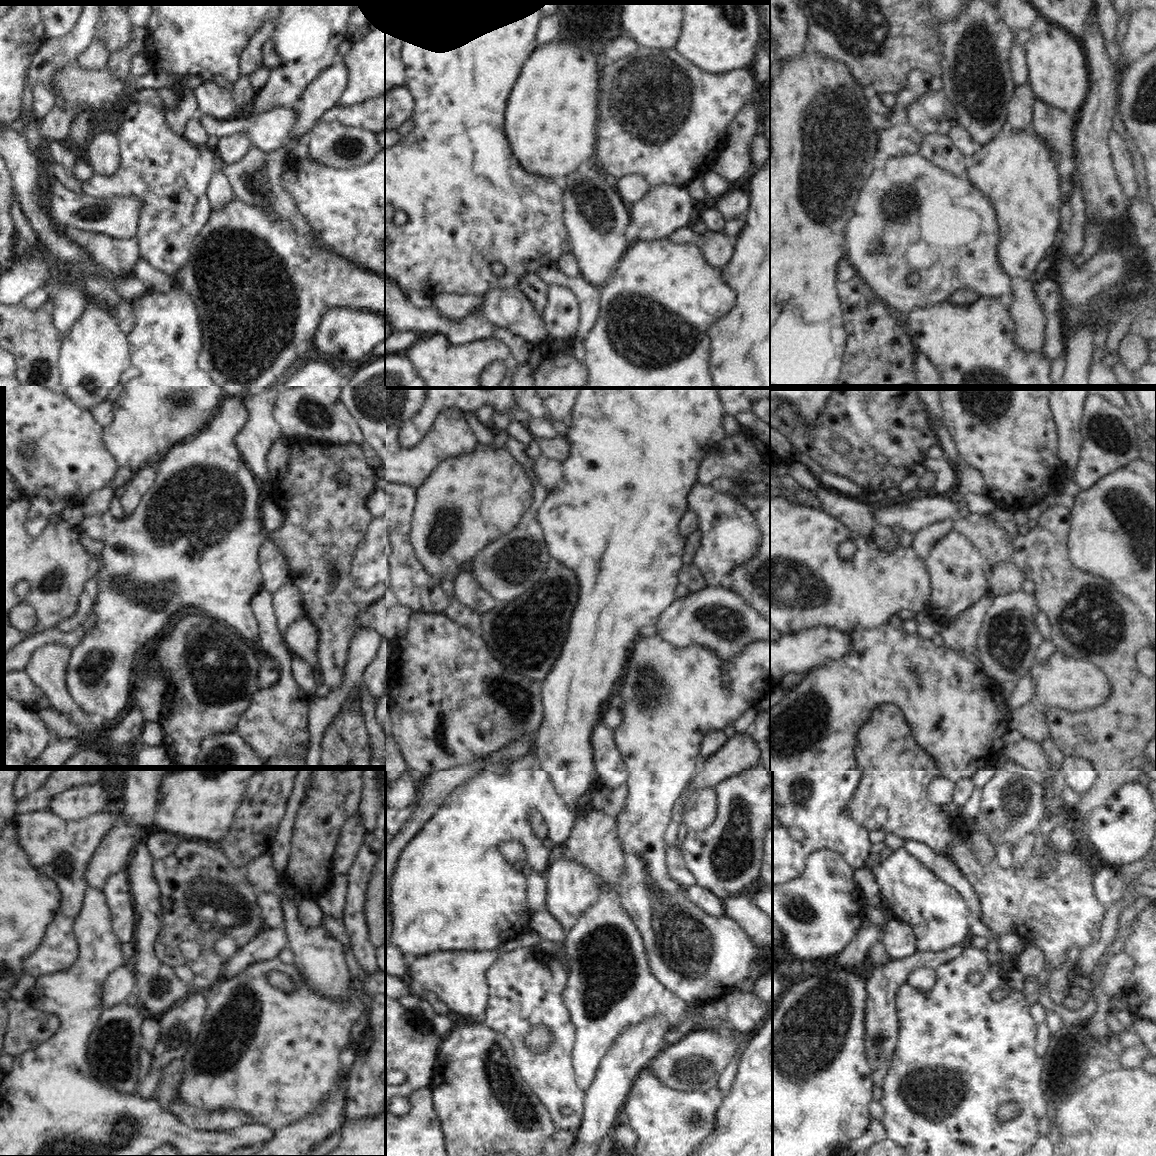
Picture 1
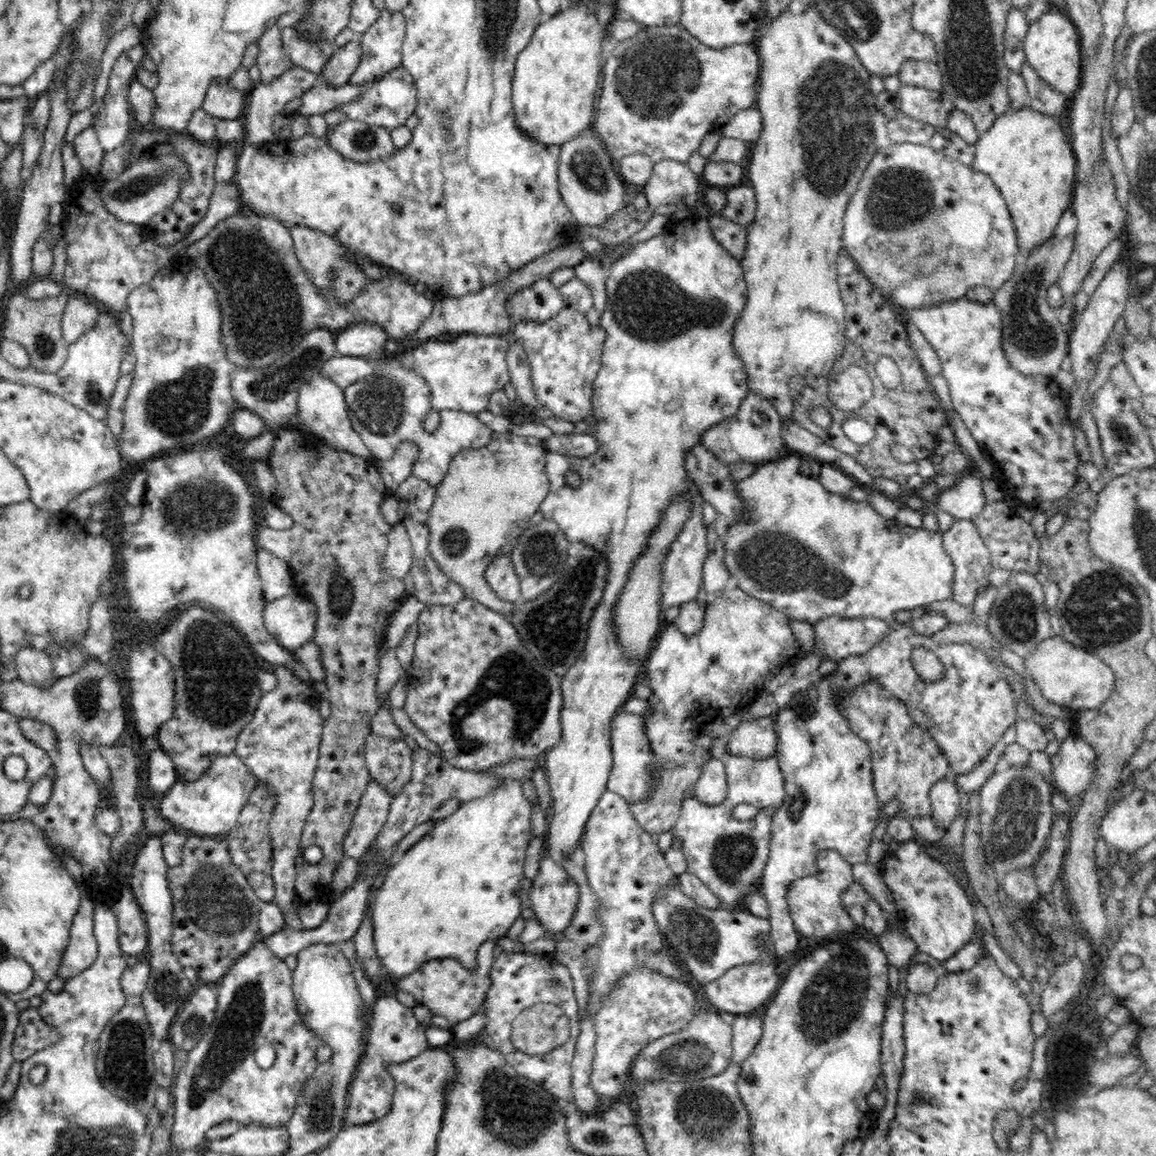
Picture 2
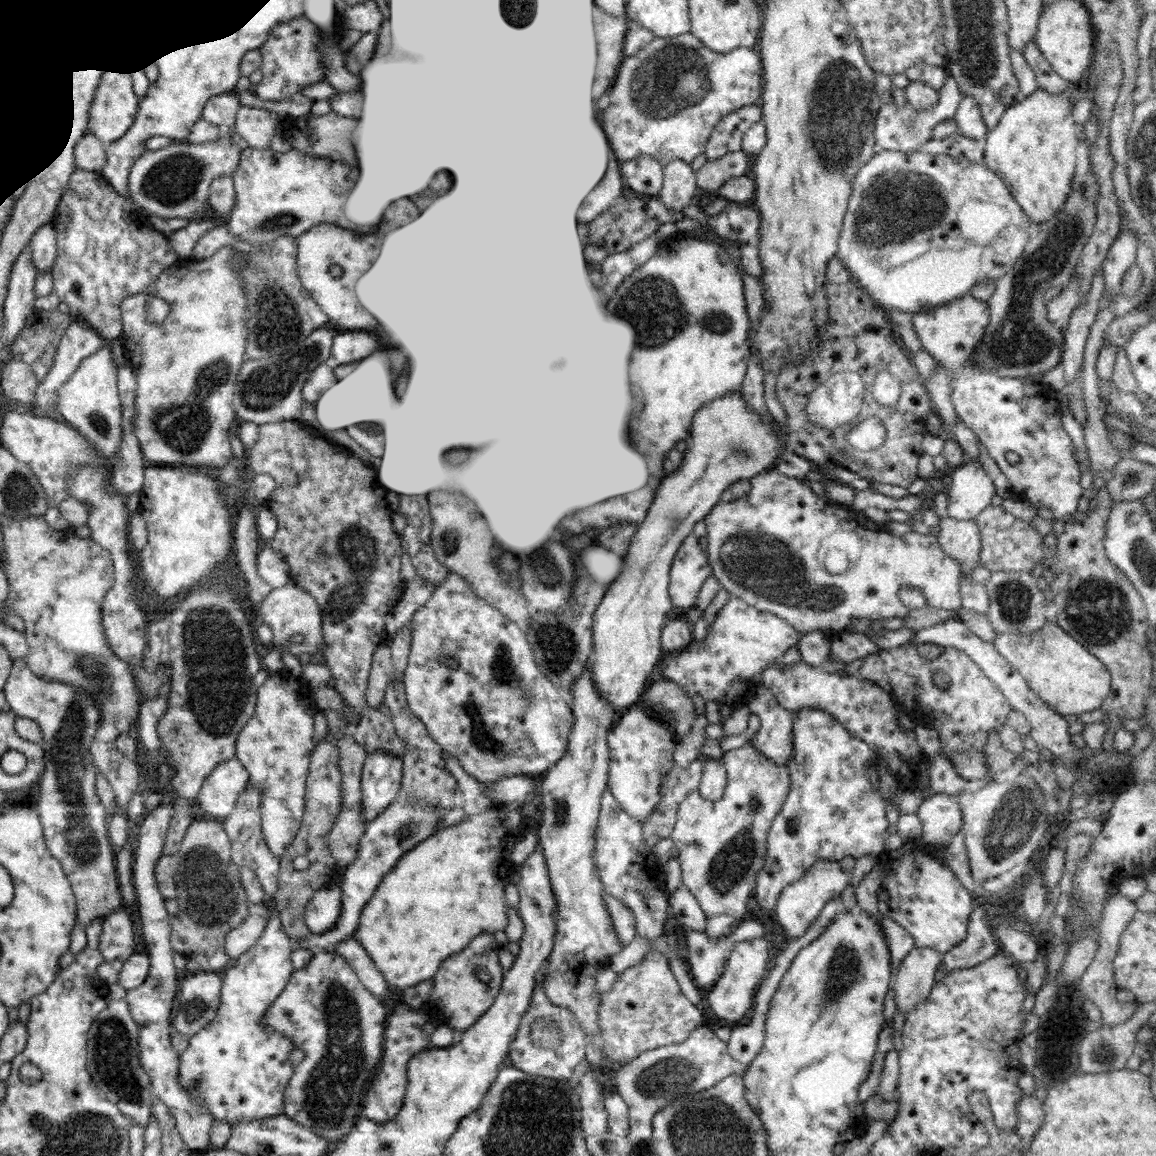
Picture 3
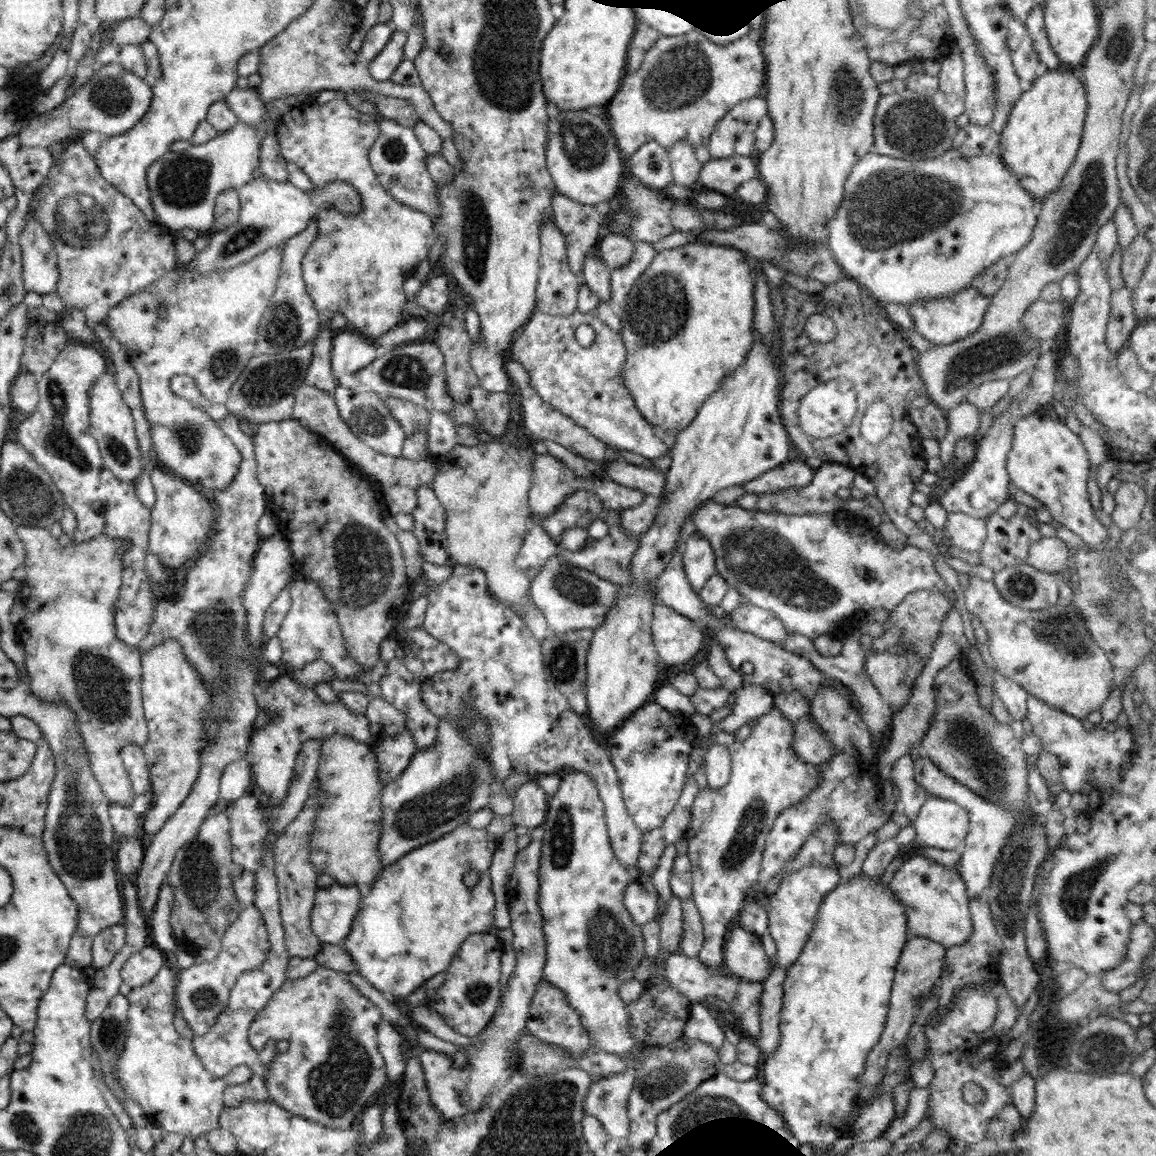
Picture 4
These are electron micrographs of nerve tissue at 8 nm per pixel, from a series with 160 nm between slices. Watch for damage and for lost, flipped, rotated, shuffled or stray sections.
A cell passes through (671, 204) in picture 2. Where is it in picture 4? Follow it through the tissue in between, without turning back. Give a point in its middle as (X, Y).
(685, 169)

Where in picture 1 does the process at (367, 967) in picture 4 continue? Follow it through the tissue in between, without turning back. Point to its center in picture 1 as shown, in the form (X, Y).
(460, 884)

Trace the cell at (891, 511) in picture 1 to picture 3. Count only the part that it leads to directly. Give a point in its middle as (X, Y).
(970, 494)

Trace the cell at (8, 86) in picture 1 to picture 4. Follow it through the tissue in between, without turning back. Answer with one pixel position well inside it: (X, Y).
(24, 23)

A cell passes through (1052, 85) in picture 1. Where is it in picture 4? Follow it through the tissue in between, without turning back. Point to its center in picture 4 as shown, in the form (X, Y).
(1072, 18)

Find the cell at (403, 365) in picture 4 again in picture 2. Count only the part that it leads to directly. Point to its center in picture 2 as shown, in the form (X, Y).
(343, 372)

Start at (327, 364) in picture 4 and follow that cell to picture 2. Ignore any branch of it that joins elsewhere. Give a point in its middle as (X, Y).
(323, 411)

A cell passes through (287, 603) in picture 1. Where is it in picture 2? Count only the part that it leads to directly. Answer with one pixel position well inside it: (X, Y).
(292, 619)

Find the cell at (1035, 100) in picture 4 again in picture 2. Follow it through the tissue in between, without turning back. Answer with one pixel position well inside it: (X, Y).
(1031, 160)

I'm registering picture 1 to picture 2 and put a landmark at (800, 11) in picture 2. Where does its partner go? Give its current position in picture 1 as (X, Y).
(803, 20)

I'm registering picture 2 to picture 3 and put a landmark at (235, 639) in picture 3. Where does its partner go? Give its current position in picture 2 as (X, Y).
(241, 641)

